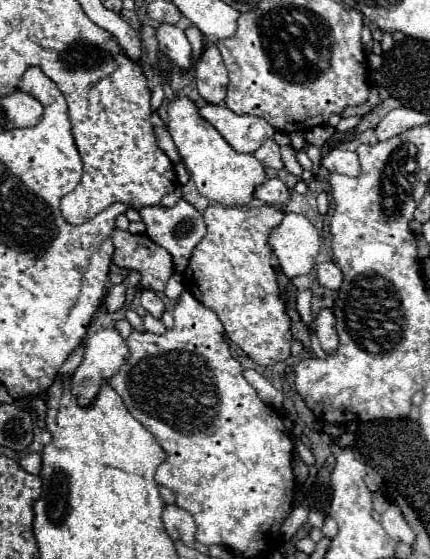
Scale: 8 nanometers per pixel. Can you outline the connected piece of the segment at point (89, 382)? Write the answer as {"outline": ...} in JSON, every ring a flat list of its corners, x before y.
{"outline":[[115,327,99,329,85,339,85,359,71,377,73,379,73,395,79,399,79,403,83,407,89,405,95,399,101,381,113,377,117,373,117,369,125,363,125,359,129,359,129,347,127,347,125,339,119,335,119,331]]}

